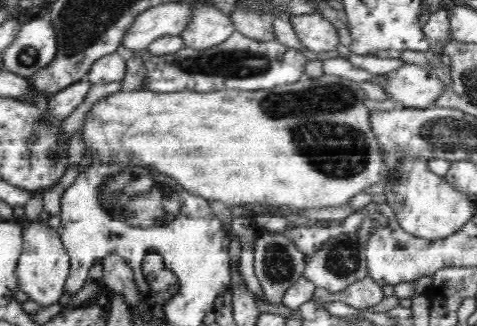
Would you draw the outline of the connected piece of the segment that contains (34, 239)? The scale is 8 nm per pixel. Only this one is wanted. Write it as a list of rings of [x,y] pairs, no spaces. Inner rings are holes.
[[[27,224],[23,235],[23,246],[17,263],[16,276],[19,279],[21,292],[27,294],[30,301],[45,308],[58,303],[63,296],[65,282],[70,272],[70,256],[60,239],[60,233],[46,224]]]

